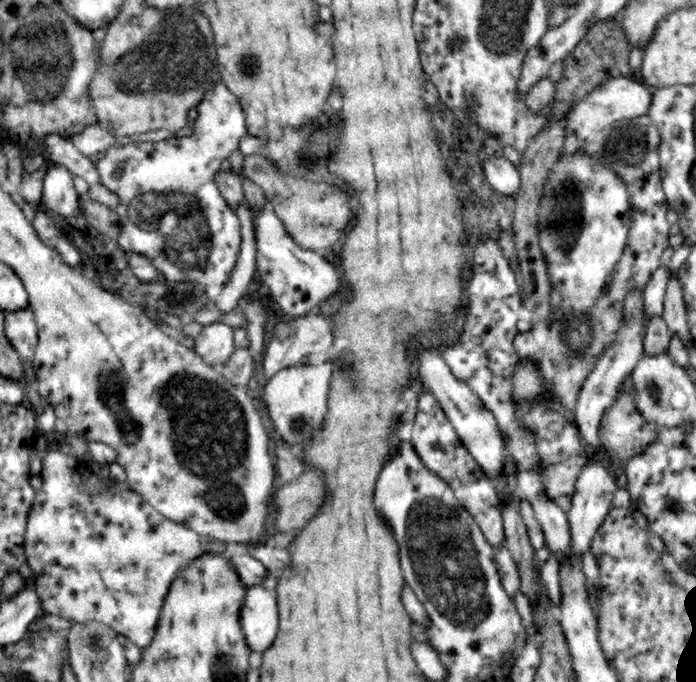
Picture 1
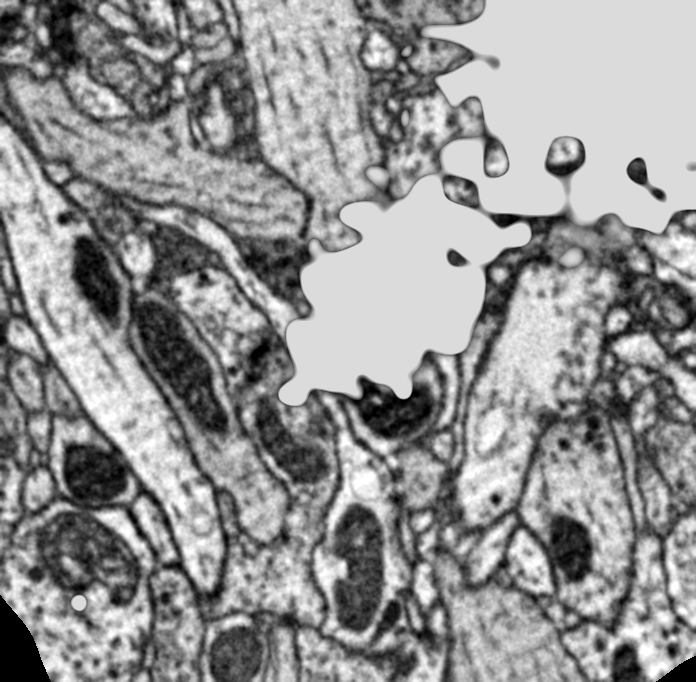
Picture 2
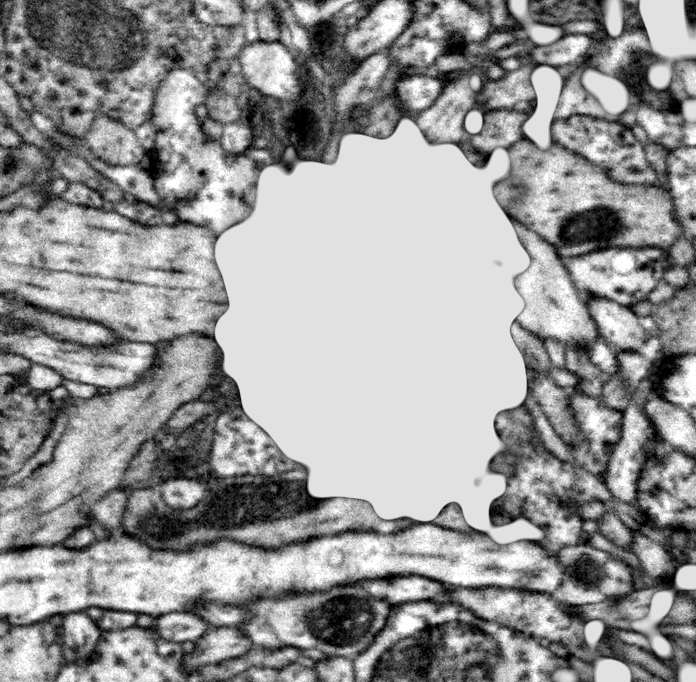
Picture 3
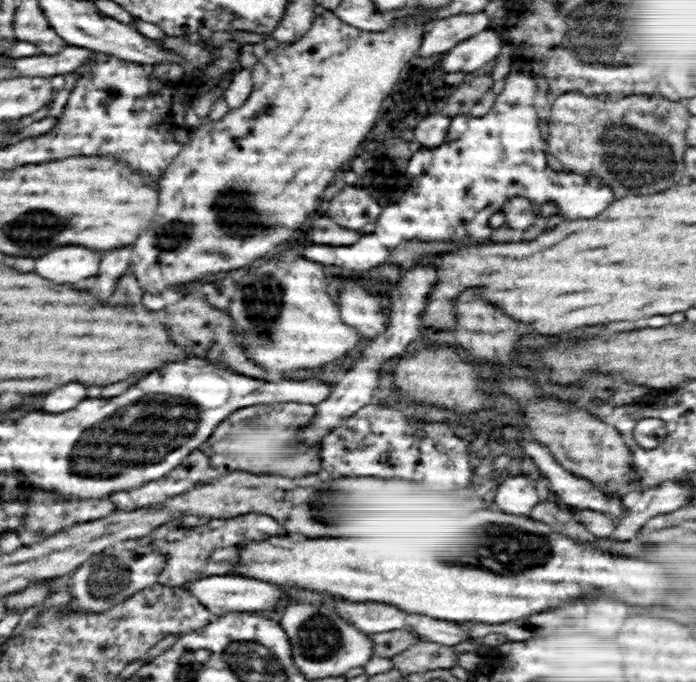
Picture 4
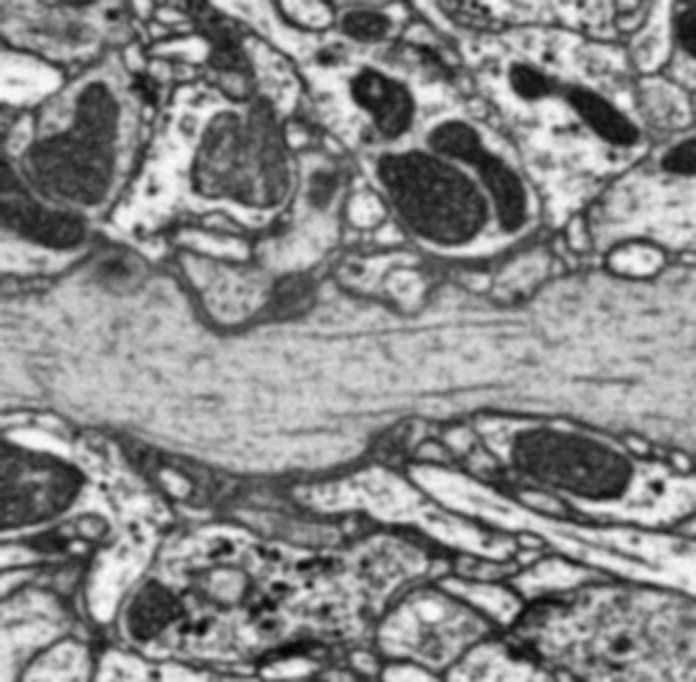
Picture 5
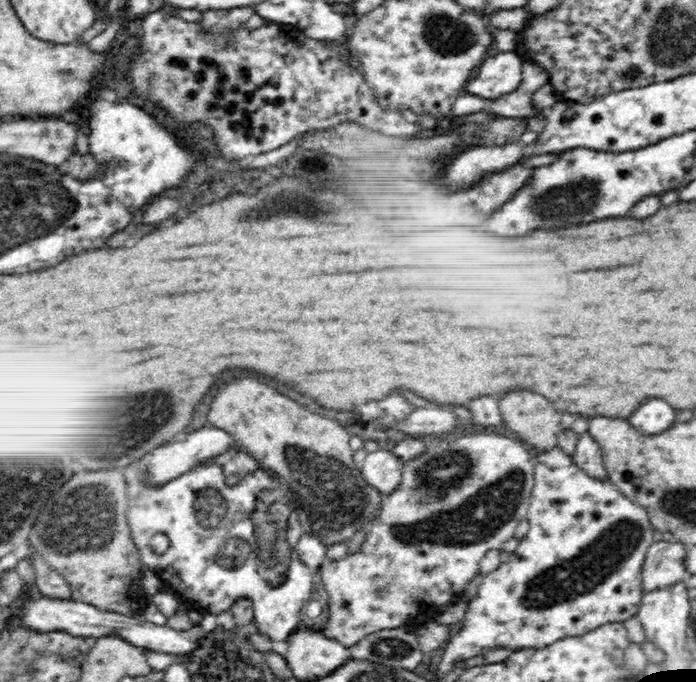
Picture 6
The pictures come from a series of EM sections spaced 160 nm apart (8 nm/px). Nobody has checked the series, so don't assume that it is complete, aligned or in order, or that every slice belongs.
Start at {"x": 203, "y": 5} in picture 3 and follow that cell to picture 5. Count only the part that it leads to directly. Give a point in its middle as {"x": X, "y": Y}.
{"x": 208, "y": 153}

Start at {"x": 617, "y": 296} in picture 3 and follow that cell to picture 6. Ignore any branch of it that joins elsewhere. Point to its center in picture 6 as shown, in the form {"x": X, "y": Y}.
{"x": 656, "y": 416}

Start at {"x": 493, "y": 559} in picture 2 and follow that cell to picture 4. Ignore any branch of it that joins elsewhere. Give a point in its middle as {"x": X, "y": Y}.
{"x": 115, "y": 263}

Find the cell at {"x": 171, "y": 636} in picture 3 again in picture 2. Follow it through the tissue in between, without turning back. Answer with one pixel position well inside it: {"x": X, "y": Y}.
{"x": 19, "y": 334}

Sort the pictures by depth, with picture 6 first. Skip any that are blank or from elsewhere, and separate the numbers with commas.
6, 5, 1, 4, 2, 3

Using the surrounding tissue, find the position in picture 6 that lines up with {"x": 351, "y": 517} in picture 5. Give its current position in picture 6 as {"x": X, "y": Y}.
{"x": 343, "y": 165}

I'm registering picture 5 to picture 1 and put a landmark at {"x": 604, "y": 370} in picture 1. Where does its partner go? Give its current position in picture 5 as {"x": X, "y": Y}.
{"x": 368, "y": 599}

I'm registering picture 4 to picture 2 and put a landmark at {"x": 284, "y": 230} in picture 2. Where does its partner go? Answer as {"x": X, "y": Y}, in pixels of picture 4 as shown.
{"x": 475, "y": 353}

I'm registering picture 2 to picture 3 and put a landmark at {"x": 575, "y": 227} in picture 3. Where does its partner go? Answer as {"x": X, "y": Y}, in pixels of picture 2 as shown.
{"x": 546, "y": 500}

